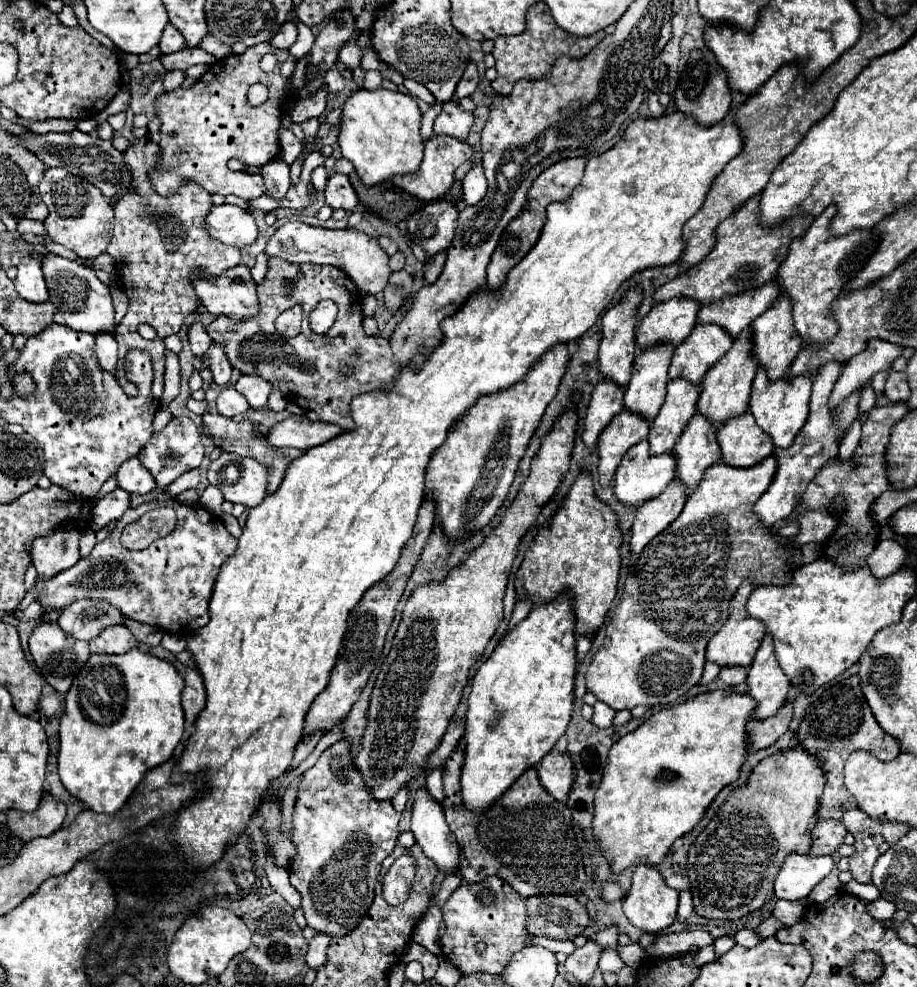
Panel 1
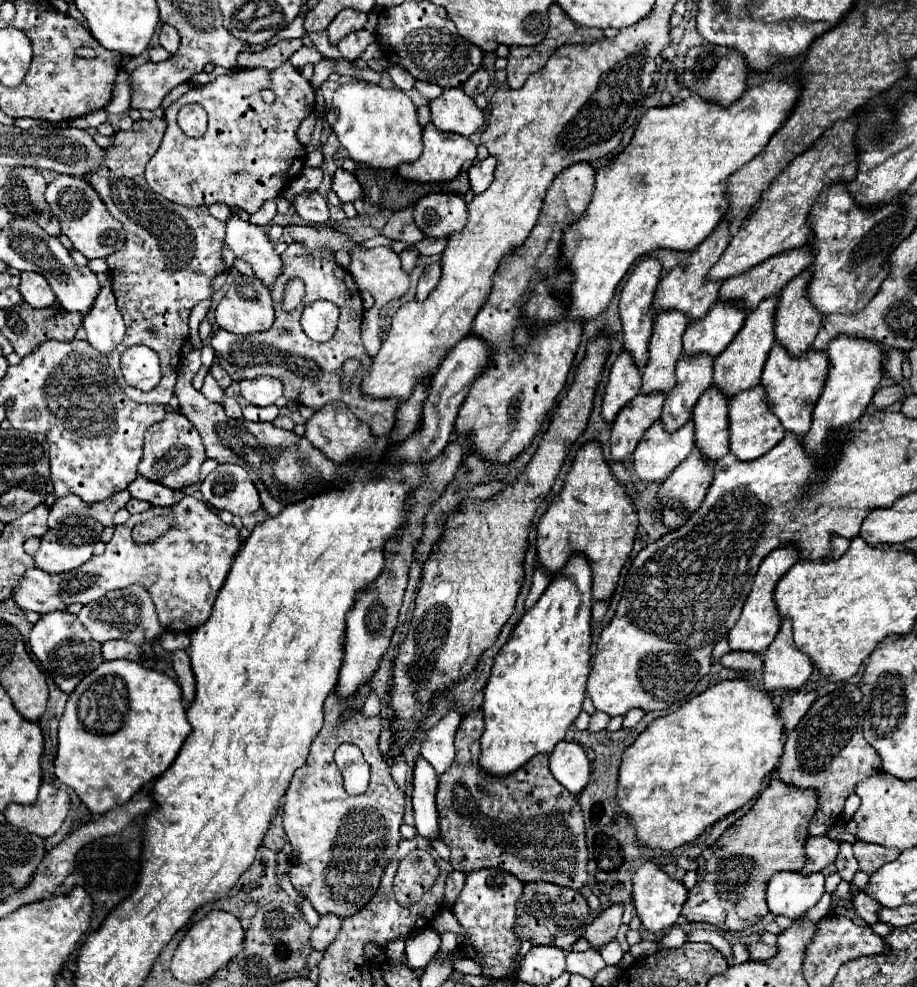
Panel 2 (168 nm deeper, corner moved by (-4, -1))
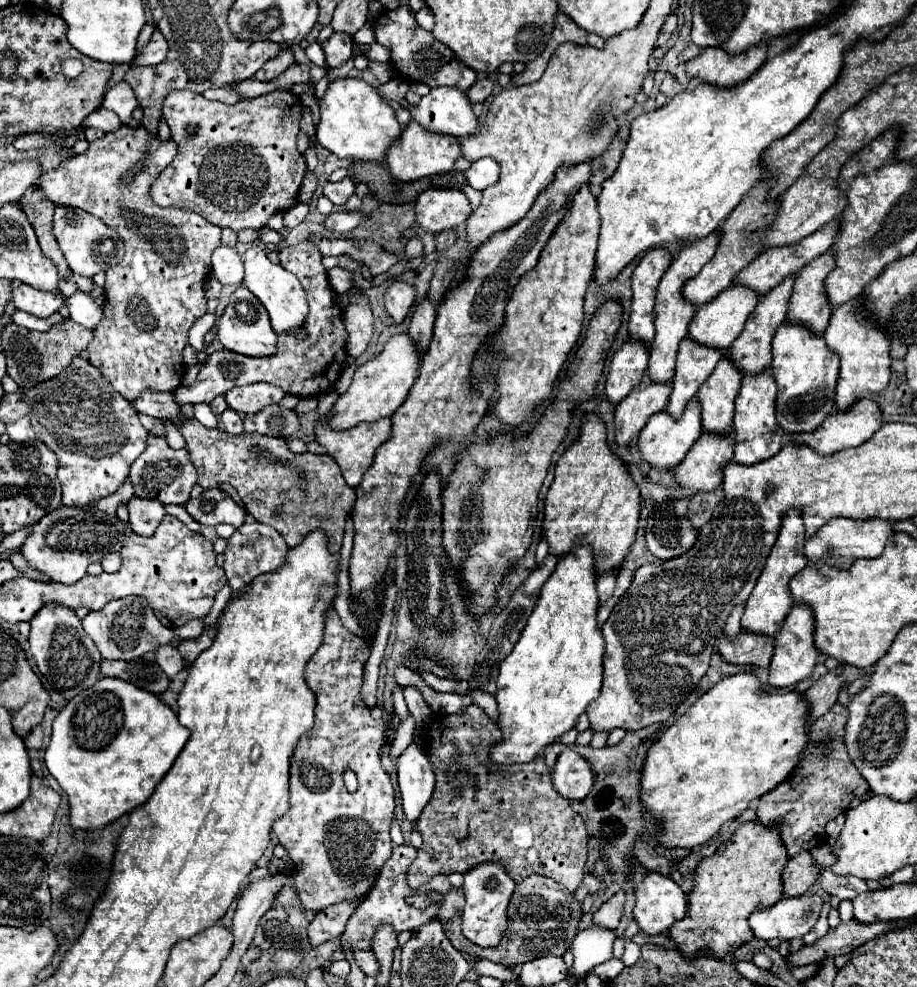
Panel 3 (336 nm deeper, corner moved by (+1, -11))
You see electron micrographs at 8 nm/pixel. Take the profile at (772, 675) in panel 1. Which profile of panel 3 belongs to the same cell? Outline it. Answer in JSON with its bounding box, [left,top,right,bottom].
[769,605,819,687]

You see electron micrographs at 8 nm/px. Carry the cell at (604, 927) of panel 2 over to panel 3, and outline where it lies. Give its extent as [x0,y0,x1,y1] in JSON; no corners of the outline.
[593,891,625,929]

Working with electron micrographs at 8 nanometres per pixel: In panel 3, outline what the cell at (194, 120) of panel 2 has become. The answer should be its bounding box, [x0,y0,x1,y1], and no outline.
[39,125,221,399]

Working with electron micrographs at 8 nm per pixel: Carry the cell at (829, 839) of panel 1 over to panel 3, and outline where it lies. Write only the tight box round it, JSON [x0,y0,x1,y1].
[783,851,821,897]

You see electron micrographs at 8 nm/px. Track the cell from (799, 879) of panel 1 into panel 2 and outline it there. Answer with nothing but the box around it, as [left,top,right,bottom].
[766,873,824,919]

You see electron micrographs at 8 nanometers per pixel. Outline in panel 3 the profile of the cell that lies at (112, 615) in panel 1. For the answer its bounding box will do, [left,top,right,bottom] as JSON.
[83,595,175,659]

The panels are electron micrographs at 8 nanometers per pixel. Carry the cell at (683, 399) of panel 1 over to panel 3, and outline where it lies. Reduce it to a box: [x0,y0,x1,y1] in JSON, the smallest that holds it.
[665,339,721,419]

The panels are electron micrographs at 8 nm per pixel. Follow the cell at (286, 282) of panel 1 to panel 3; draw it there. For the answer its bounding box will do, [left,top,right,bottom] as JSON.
[175,243,349,403]

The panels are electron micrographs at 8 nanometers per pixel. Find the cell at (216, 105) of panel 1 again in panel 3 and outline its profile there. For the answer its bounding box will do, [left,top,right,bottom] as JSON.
[151,89,307,231]

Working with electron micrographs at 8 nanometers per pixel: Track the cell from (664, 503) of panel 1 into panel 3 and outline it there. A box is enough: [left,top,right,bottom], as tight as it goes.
[673,437,731,493]

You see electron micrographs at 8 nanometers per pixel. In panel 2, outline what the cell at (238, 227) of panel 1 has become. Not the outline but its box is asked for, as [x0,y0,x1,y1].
[226,215,282,289]

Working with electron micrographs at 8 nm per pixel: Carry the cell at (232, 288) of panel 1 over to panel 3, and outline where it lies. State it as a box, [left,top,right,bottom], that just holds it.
[215,287,275,357]

